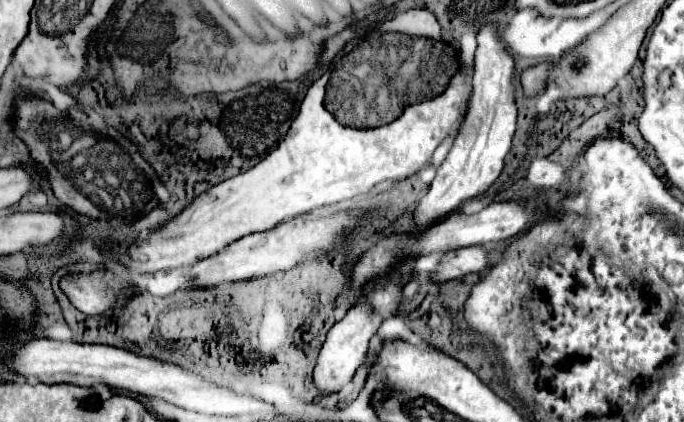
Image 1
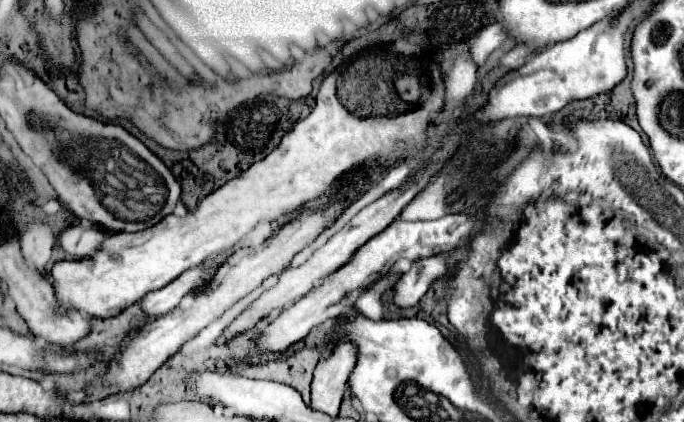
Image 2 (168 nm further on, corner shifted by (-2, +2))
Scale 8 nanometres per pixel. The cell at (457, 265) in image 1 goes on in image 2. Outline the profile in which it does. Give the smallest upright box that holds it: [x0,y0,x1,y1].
[394,255,450,309]

